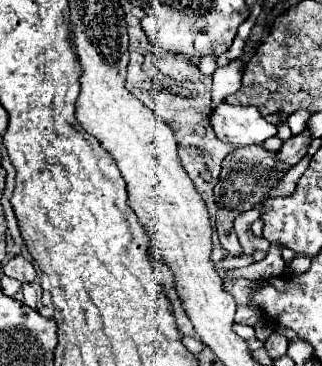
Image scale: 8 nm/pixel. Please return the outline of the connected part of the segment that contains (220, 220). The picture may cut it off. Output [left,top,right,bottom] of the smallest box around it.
[215,144,287,256]

